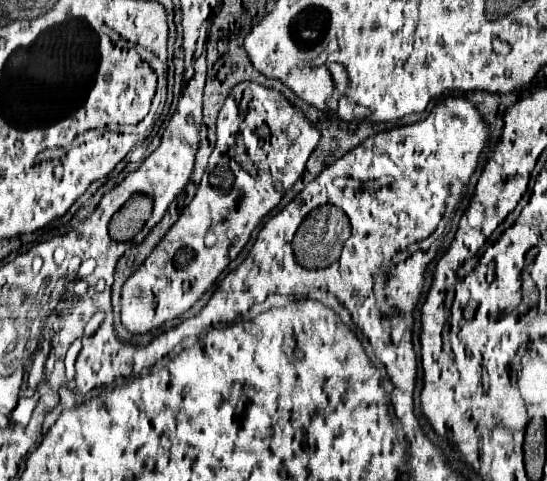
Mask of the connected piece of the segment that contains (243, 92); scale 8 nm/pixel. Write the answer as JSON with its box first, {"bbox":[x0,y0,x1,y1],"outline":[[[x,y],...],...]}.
{"bbox":[122,81,320,333],"outline":[[[244,81],[232,89],[218,115],[216,127],[216,149],[210,155],[208,167],[194,199],[186,205],[178,221],[154,247],[142,267],[138,267],[138,271],[130,275],[122,287],[122,323],[130,333],[146,333],[188,311],[216,281],[216,277],[228,267],[228,263],[238,257],[258,223],[282,201],[290,187],[302,177],[310,153],[320,143],[320,131],[298,107],[294,107],[282,93],[250,81]]]}

